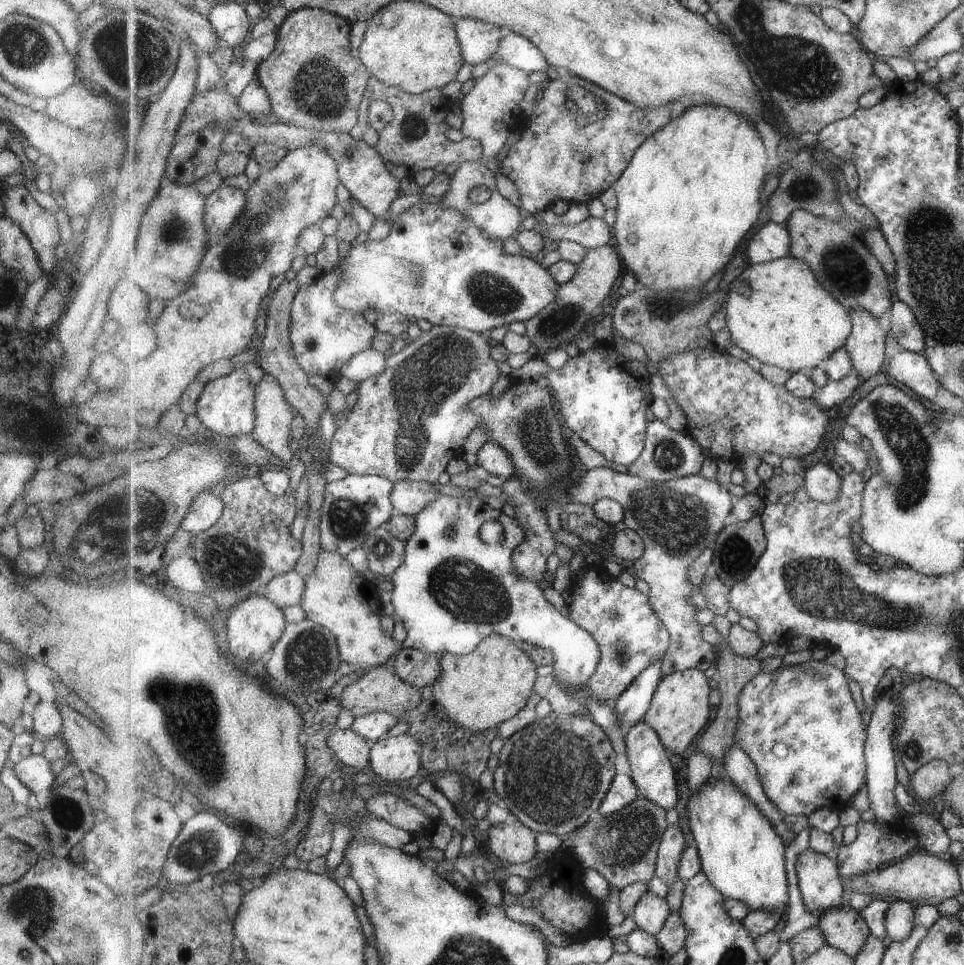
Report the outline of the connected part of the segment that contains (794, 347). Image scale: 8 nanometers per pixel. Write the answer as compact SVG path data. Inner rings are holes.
M788 255L767 263L749 264L728 287L726 309L727 329L736 346L748 351L763 365L768 363L784 370L809 372L820 368L832 355L846 346L854 328L852 313L818 280L812 269L802 260Z

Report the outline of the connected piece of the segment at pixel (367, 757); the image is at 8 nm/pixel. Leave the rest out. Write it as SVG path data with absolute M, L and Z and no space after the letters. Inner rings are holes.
M351 728L333 732L328 746L340 764L357 768L357 772L371 766L372 742L367 742Z

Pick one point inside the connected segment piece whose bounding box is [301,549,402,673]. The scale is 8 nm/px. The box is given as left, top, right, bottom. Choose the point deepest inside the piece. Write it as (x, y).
(336, 596)

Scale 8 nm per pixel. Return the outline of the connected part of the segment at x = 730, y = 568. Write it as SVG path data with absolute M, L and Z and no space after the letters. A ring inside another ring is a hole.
M756 515L748 522L726 526L718 540L712 545L714 550L713 566L718 578L731 590L739 582L746 580L763 557L768 546L762 516Z

